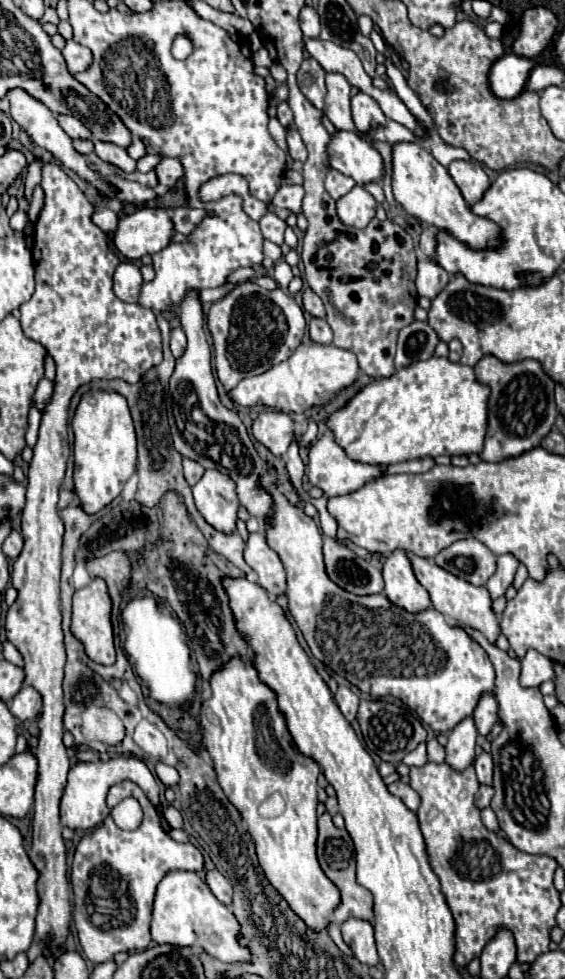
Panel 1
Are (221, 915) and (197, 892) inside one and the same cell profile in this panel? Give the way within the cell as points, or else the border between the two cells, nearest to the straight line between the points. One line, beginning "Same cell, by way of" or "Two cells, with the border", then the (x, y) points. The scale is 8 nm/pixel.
Same cell, by way of (208, 904)

